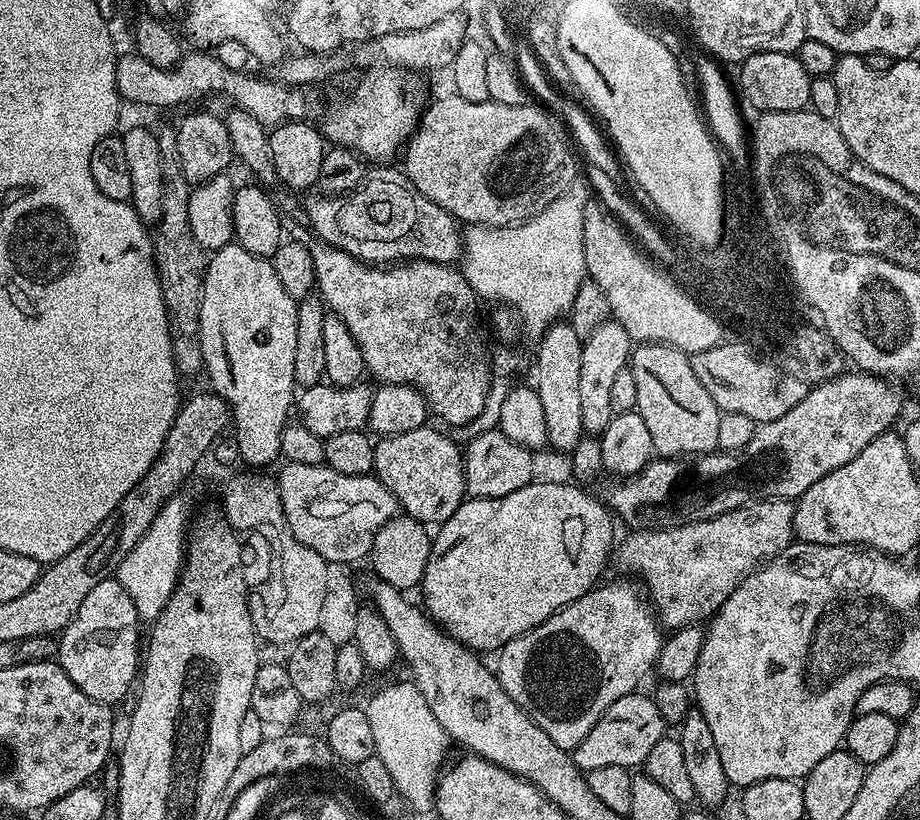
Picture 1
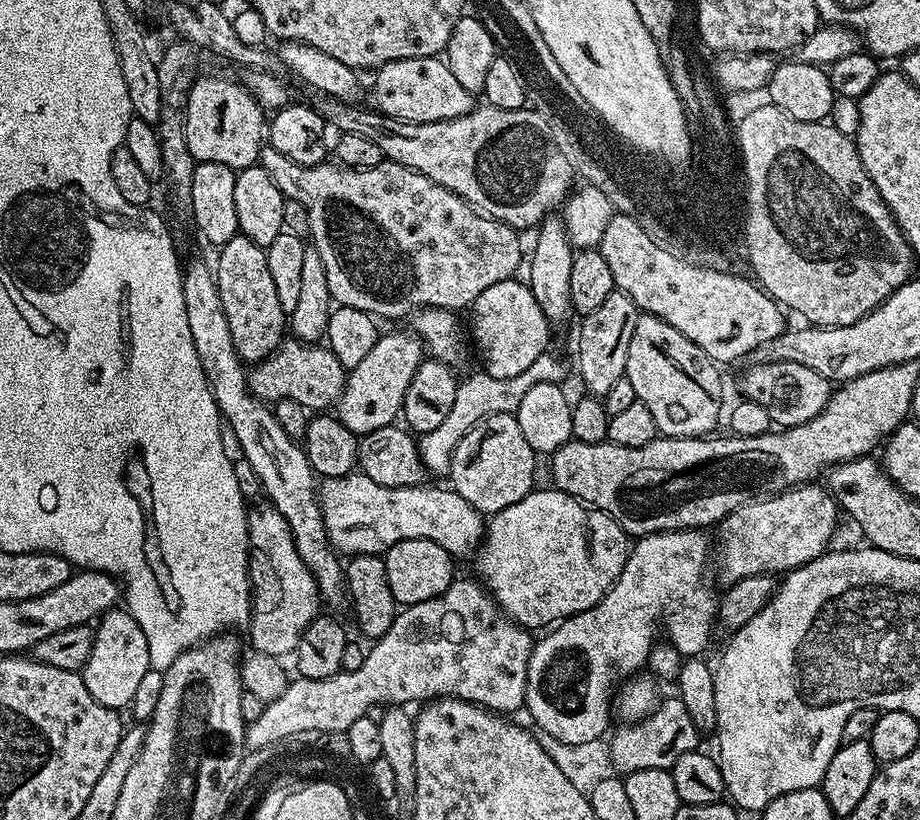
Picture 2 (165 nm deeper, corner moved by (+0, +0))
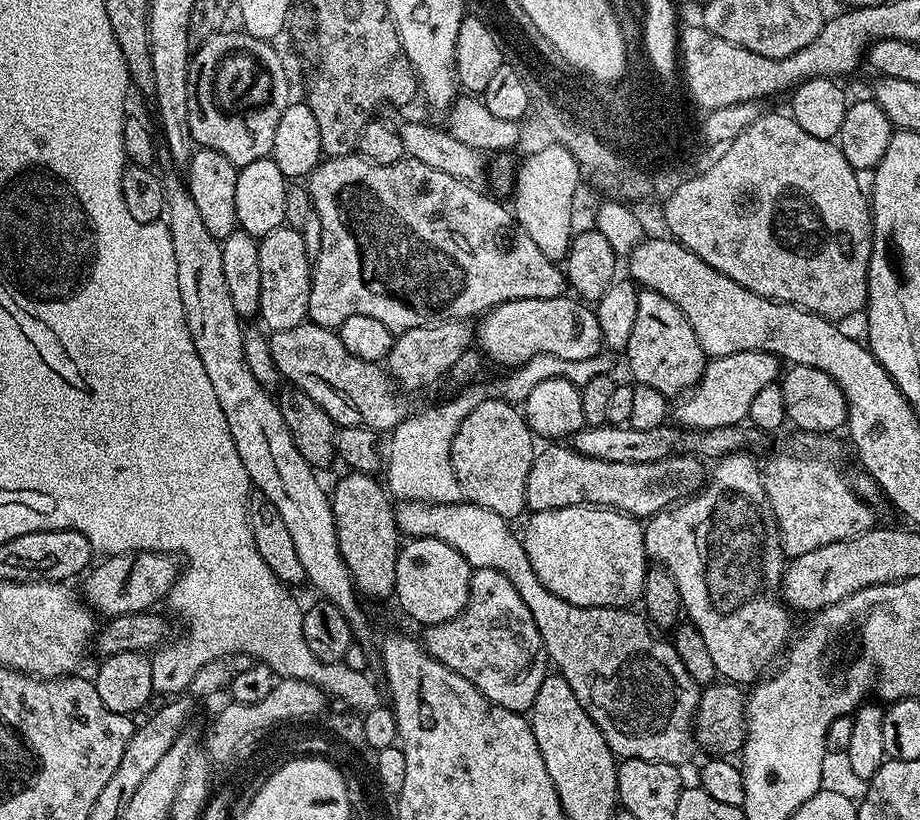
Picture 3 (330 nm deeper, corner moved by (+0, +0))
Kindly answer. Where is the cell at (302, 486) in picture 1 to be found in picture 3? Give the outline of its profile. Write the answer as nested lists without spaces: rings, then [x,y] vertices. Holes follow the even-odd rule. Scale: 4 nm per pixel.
[[[406,500],[397,503],[395,509],[396,526],[405,537],[438,538],[454,546],[454,550],[458,550],[458,554],[462,554],[462,558],[466,558],[466,562],[474,570],[498,570],[506,574],[510,582],[514,582],[518,598],[526,602],[526,610],[530,610],[530,615],[538,626],[538,634],[542,634],[549,661],[558,675],[566,678],[582,710],[586,710],[598,730],[602,730],[602,738],[606,738],[613,754],[620,758],[642,758],[683,765],[688,751],[694,748],[694,717],[700,707],[702,692],[690,678],[690,674],[686,674],[686,666],[682,666],[682,658],[678,658],[672,643],[667,639],[659,640],[656,637],[659,635],[639,611],[628,608],[583,608],[558,598],[558,594],[550,594],[550,590],[546,590],[546,586],[538,582],[538,574],[534,574],[530,558],[526,558],[521,537],[512,533],[513,525],[494,514],[494,510],[486,510],[486,506],[467,502],[431,504],[421,500]]]

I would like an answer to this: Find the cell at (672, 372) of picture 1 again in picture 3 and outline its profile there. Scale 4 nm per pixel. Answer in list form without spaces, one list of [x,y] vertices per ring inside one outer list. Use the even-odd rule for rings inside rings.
[[[649,288],[638,291],[638,310],[634,314],[634,330],[630,330],[630,342],[626,349],[627,356],[628,368],[632,371],[633,376],[631,379],[636,384],[650,386],[669,398],[683,397],[685,393],[695,388],[696,383],[702,378],[706,363],[702,346],[694,334],[694,326],[690,326],[686,314],[682,314],[682,310],[678,306],[674,306],[674,302],[670,302],[670,298],[662,298],[662,294]]]

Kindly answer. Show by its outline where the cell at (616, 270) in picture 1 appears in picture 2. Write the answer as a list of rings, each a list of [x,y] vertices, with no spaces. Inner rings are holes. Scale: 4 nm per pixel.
[[[614,214],[606,226],[606,234],[602,234],[598,245],[602,258],[606,258],[606,266],[610,266],[610,274],[614,274],[616,288],[625,292],[635,302],[637,309],[641,313],[662,318],[662,322],[670,322],[670,326],[674,326],[674,330],[686,334],[686,338],[690,338],[690,342],[697,344],[711,360],[715,360],[717,365],[720,366],[725,366],[724,364],[730,363],[731,360],[740,360],[743,356],[747,357],[755,348],[762,346],[762,342],[770,342],[770,338],[778,338],[781,332],[785,331],[786,323],[784,324],[784,317],[786,316],[781,307],[766,294],[756,292],[755,288],[750,288],[748,284],[743,284],[742,276],[734,276],[732,274],[719,275],[717,271],[709,271],[707,269],[696,271],[696,267],[684,267],[684,264],[680,264],[680,261],[684,258],[683,255],[677,254],[675,251],[672,253],[670,249],[663,248],[660,244],[655,244],[652,241],[651,234],[644,228],[646,228],[645,225],[634,217]]]

